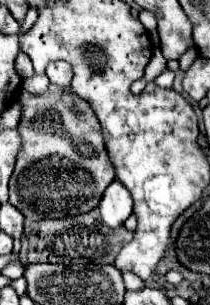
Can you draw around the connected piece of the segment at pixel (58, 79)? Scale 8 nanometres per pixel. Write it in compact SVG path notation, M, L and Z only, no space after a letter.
M50 62L46 68L46 74L52 84L62 86L62 88L70 88L70 80L74 76L70 64L66 64L66 62Z

